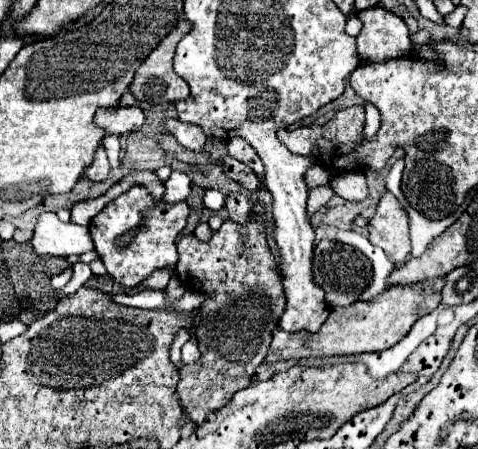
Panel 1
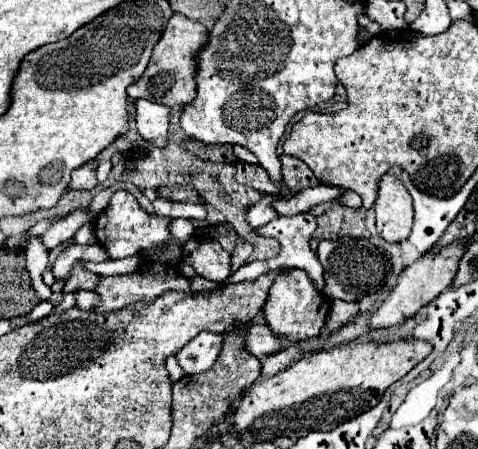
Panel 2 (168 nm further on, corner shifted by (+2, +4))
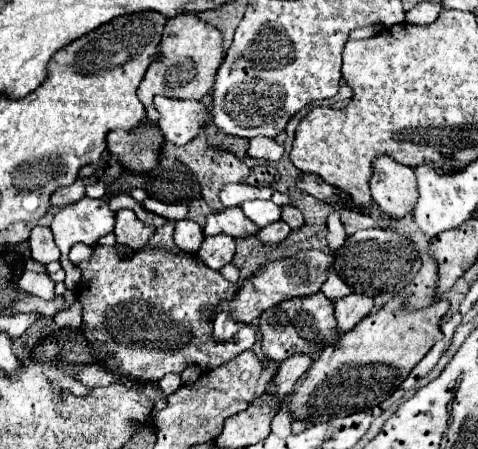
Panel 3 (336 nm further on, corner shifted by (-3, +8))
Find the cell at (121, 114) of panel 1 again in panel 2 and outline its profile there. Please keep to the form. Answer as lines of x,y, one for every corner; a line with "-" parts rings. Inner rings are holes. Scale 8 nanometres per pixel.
149,100
135,102
135,124
143,140
163,148
167,142
167,126
169,126
169,108
161,104
153,104

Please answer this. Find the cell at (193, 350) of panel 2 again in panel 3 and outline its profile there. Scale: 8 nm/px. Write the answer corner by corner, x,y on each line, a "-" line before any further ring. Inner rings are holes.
218,312
214,318
214,338
216,340
230,340
238,330
236,320
228,318
228,312

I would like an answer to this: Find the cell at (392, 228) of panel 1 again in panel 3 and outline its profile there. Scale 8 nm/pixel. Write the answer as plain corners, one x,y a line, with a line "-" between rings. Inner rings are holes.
386,154
378,156
376,162
372,162
372,168
370,192
380,210
394,220
412,214
418,198
414,170

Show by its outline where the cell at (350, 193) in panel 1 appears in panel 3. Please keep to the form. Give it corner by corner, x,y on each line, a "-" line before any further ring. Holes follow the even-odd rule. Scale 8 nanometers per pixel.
226,184
220,190
220,202
230,208
230,206
240,206
246,200
254,200
254,198
262,198
262,200
272,200
278,206
284,204
294,204
290,196
276,192
272,188
266,186
248,186
248,184

